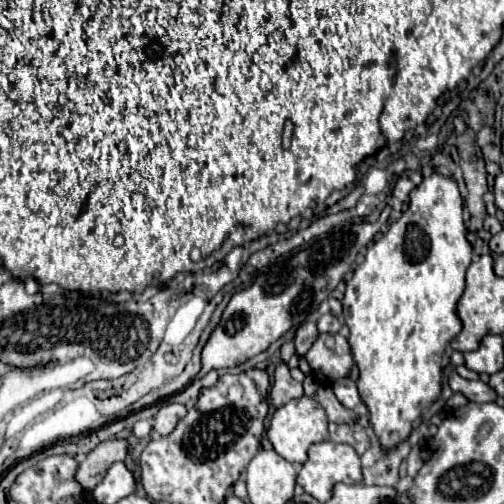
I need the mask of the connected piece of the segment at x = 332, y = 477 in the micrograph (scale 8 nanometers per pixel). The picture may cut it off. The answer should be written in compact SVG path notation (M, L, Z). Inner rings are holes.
M323 441L323 443L315 443L309 447L309 459L305 461L297 483L305 489L305 493L309 493L311 497L315 497L319 503L327 503L333 497L333 485L335 483L361 483L363 481L363 473L361 473L361 461L359 455L353 447L343 445L343 443L333 443L333 441Z

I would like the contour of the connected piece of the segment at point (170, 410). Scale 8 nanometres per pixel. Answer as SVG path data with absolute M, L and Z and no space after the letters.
M167 403L167 405L163 405L159 409L159 413L155 415L155 425L153 425L155 433L169 435L175 429L175 425L185 417L185 413L187 413L187 409L181 403Z

